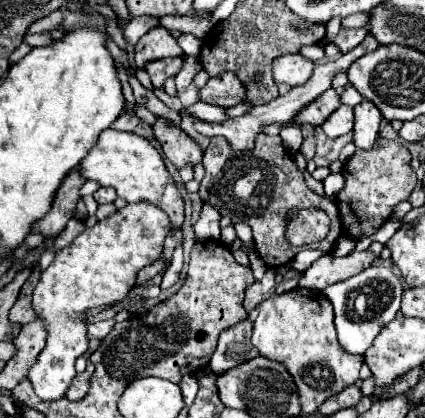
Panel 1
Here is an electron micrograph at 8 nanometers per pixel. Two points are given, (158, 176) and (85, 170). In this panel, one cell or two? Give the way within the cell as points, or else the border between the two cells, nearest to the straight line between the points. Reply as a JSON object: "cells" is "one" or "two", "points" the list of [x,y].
{"cells":"one","points":[[122,170]]}

